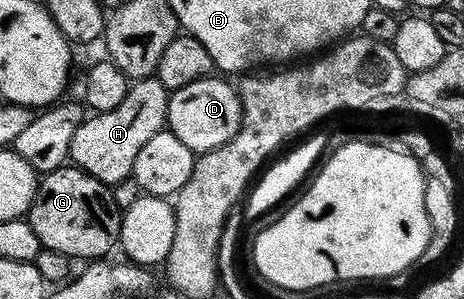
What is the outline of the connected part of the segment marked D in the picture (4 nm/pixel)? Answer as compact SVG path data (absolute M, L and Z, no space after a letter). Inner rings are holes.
M215 77L193 80L193 84L185 84L185 88L170 91L167 100L166 129L171 130L173 136L177 136L177 140L197 156L233 140L243 119L238 89L232 83L230 86L226 77Z

